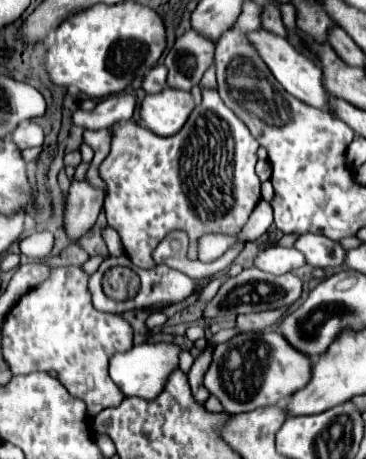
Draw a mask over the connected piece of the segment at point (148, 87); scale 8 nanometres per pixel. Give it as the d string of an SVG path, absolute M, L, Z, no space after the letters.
M156 65L142 81L142 89L146 93L160 93L166 87L166 67L164 65Z

